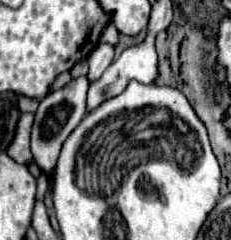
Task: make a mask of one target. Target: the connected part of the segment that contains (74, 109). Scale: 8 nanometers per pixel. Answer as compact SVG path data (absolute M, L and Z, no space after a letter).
M78 76L70 84L66 84L60 90L54 90L52 94L48 94L40 102L40 106L38 106L36 114L34 114L32 156L34 156L34 162L38 164L38 168L46 174L46 180L48 180L48 190L46 190L44 203L49 209L53 208L50 190L52 190L52 176L54 176L56 160L58 160L62 142L68 138L68 134L74 130L74 126L78 126L78 122L86 116L86 92L88 92L88 78Z

